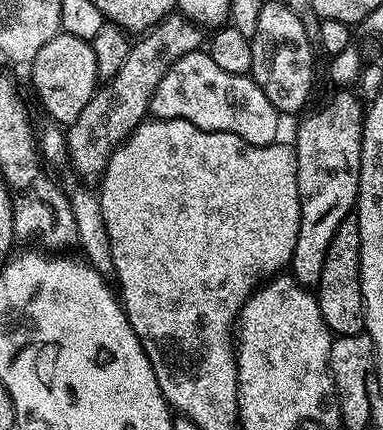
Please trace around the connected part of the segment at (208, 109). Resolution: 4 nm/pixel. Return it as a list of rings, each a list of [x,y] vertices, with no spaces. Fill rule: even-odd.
[[[205,52],[186,54],[172,64],[153,92],[150,113],[156,118],[183,118],[202,130],[230,132],[254,146],[269,146],[280,137],[281,115],[277,108],[273,108],[273,104],[269,104],[269,96],[265,96],[265,92],[261,92],[259,85],[248,75],[230,74],[217,68],[217,64],[213,64],[213,60]]]

